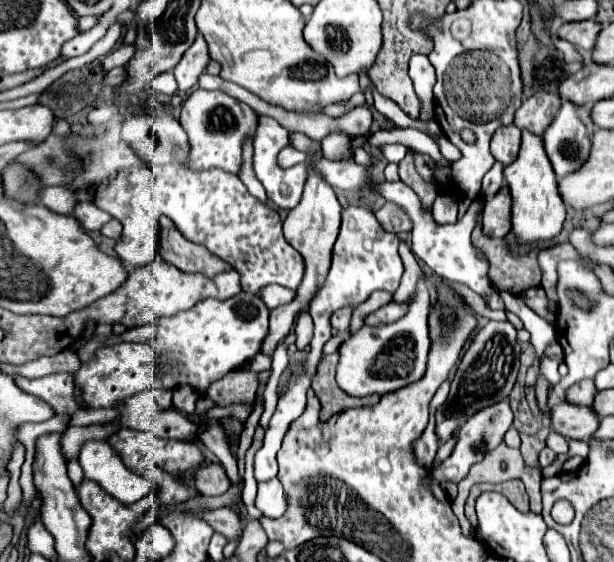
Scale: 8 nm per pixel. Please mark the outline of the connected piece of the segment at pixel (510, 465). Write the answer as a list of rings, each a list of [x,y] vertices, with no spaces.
[[[501,443],[497,449],[489,451],[489,455],[485,455],[485,459],[483,459],[481,463],[473,465],[471,471],[469,471],[469,475],[459,483],[459,495],[457,495],[457,499],[453,501],[453,513],[457,515],[459,525],[461,525],[461,531],[463,531],[465,537],[473,537],[473,527],[471,527],[471,523],[467,521],[467,517],[463,515],[463,505],[465,505],[467,495],[469,495],[469,489],[471,489],[475,483],[498,484],[509,481],[509,479],[523,479],[529,497],[530,511],[533,511],[533,513],[542,512],[542,496],[541,491],[539,491],[539,485],[541,485],[541,479],[543,479],[543,475],[541,475],[541,467],[529,469],[529,467],[523,463],[523,457],[521,457],[519,449],[511,449],[511,447],[507,447],[505,443]]]

